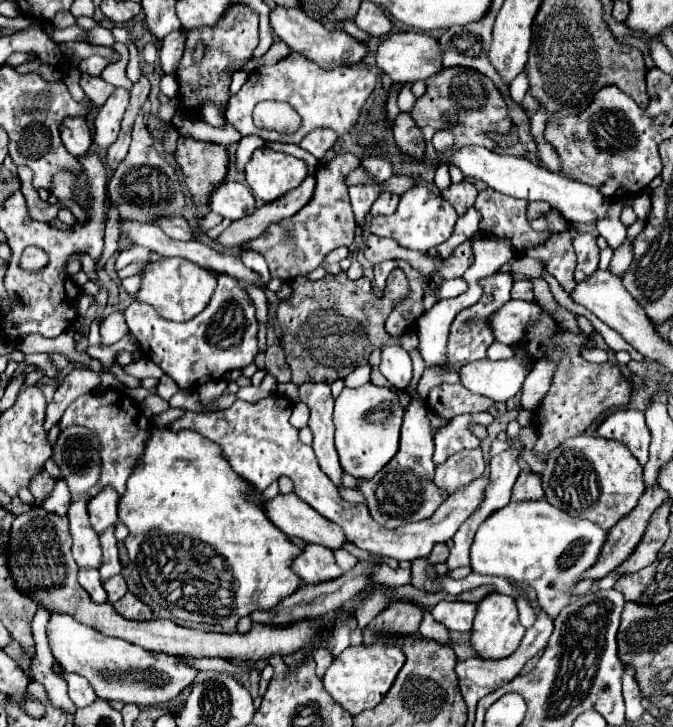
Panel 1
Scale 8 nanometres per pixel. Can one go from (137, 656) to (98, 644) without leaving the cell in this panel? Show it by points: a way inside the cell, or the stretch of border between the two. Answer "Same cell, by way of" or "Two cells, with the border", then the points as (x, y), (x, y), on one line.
Same cell, by way of (118, 656)

